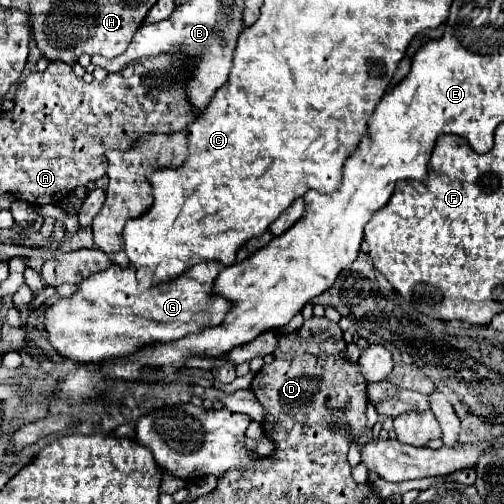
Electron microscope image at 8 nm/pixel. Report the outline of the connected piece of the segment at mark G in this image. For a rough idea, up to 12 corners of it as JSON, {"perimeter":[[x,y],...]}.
{"perimeter":[[215,261],[139,295],[111,265],[45,307],[59,357],[99,363],[219,325]]}

